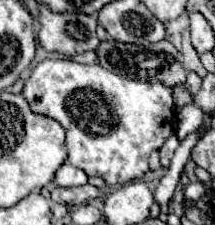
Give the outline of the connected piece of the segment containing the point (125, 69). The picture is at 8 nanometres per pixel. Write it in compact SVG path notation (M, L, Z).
M103 41L97 49L99 53L99 65L105 69L137 81L161 81L163 85L175 87L177 83L185 83L185 69L183 69L183 55L167 41L159 43L147 43L147 45L129 45L119 41Z

